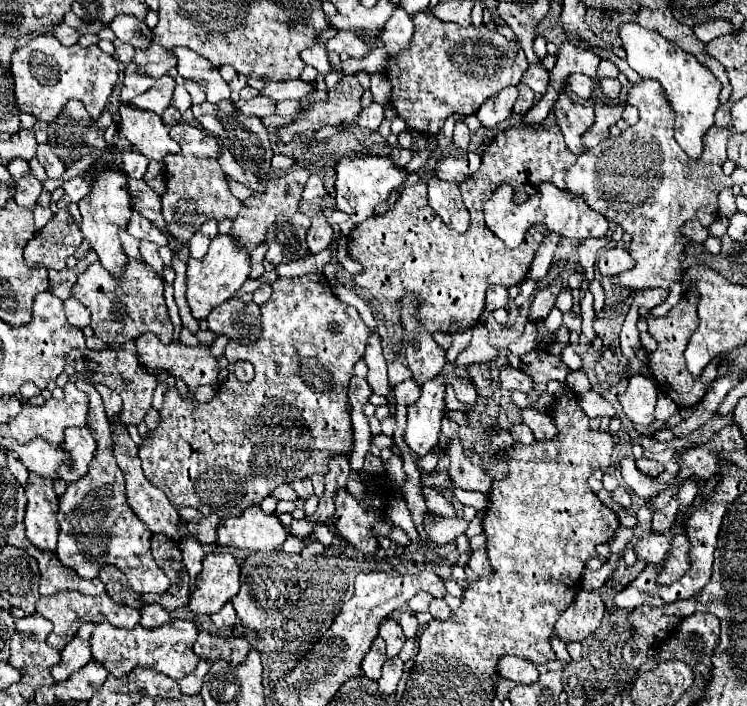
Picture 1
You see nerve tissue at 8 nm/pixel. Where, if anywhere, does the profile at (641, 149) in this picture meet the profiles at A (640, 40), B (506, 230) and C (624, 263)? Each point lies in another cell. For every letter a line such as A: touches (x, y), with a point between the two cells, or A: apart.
A: touches (673, 123)
B: touches (588, 205)
C: touches (631, 268)

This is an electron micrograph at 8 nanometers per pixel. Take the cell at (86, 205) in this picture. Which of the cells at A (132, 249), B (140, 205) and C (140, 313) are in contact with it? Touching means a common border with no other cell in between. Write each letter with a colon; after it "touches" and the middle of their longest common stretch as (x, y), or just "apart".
A: touches (122, 243)
B: touches (128, 192)
C: touches (109, 273)

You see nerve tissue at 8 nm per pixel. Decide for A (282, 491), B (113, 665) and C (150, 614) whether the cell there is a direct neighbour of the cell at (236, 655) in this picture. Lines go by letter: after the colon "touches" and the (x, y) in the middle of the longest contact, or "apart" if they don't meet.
A: apart
B: touches (192, 647)
C: apart

